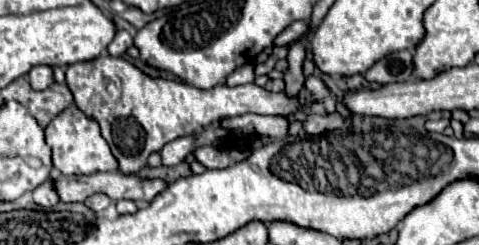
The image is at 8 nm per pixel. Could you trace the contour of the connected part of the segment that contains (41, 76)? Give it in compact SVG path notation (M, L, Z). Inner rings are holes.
M37 65L27 73L27 77L29 77L29 85L35 91L41 91L41 89L47 89L53 83L53 69L47 67L47 65Z

